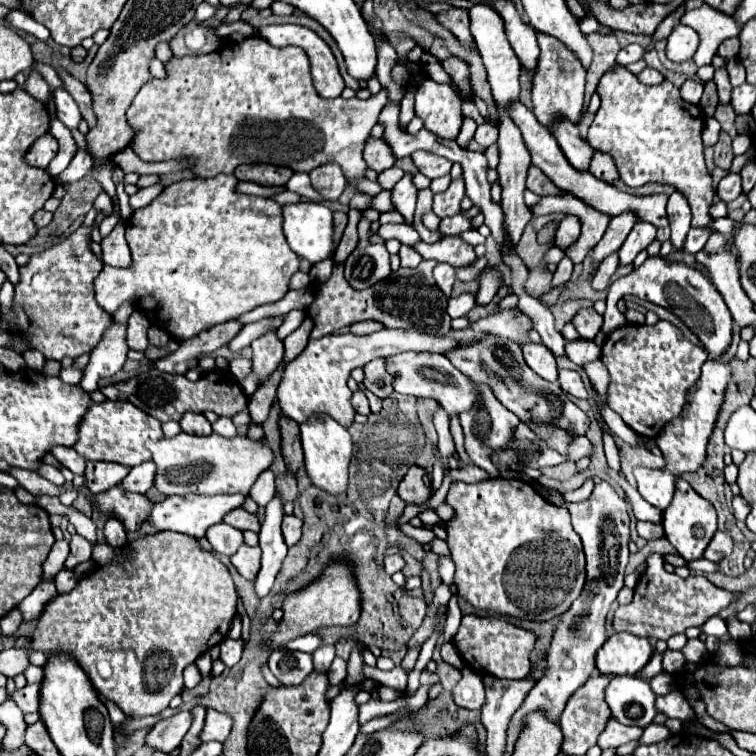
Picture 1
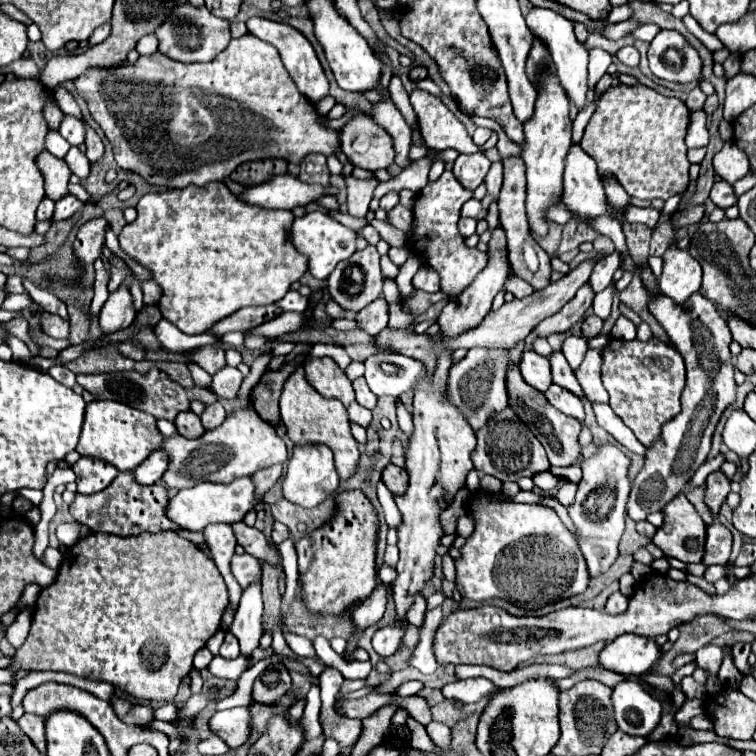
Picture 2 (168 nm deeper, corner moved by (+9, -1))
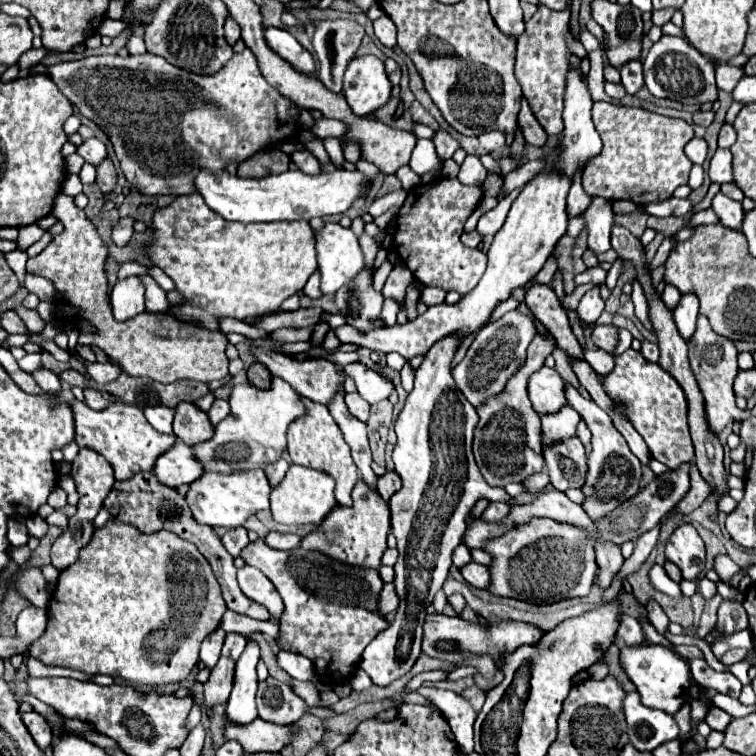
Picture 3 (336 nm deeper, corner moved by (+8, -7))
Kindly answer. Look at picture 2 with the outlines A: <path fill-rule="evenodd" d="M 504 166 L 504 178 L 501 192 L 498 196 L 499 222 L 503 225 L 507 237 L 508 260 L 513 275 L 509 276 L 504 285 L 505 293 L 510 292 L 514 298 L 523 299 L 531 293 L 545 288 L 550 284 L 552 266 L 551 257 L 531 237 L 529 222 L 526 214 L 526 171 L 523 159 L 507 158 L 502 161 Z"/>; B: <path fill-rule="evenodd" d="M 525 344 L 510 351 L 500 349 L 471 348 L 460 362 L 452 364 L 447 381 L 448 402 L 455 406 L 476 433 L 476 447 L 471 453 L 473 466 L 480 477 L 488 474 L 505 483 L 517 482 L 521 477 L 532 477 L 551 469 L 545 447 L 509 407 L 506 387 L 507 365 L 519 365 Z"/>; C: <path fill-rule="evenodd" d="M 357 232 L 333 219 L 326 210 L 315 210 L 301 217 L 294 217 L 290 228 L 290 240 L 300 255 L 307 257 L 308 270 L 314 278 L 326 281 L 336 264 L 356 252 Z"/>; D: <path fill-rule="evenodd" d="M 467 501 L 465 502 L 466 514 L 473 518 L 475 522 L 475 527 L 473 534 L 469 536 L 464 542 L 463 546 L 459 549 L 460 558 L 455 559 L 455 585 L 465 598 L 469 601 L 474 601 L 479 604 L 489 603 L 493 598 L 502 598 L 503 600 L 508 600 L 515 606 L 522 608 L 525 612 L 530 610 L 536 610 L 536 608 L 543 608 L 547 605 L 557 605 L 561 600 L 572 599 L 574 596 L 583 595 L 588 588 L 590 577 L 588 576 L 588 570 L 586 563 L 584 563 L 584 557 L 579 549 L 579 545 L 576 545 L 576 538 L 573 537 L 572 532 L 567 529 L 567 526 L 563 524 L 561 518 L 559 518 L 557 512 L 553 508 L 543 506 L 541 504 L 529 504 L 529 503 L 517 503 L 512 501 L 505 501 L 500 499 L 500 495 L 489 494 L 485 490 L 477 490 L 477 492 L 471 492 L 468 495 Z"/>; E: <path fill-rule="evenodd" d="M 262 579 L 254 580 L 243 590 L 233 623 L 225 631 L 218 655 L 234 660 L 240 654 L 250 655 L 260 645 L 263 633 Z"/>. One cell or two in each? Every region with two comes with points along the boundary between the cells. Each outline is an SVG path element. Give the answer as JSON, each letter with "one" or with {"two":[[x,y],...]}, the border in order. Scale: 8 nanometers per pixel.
{"A":{"two":[[513,274],[524,279],[535,291]]},"B":{"two":[[508,407],[497,412],[484,426],[475,432]]},"C":"one","D":"one","E":{"two":[[225,633],[229,632],[234,637],[238,642],[241,653]]}}

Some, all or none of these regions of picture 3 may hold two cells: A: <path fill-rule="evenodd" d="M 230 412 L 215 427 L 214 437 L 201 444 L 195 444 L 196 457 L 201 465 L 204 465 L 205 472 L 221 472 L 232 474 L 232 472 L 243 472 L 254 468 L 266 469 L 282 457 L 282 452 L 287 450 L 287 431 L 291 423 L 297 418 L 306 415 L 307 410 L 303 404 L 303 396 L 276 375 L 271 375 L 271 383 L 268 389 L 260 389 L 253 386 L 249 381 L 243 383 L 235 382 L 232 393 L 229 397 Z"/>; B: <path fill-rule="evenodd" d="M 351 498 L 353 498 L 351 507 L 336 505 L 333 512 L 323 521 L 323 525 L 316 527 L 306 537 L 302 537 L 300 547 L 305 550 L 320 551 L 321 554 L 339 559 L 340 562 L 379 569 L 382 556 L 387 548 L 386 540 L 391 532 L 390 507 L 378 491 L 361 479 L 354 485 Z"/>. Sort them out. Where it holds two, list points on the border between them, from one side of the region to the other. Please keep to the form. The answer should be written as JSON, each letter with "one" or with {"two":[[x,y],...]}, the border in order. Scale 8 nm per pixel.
{"A":"one","B":"one"}

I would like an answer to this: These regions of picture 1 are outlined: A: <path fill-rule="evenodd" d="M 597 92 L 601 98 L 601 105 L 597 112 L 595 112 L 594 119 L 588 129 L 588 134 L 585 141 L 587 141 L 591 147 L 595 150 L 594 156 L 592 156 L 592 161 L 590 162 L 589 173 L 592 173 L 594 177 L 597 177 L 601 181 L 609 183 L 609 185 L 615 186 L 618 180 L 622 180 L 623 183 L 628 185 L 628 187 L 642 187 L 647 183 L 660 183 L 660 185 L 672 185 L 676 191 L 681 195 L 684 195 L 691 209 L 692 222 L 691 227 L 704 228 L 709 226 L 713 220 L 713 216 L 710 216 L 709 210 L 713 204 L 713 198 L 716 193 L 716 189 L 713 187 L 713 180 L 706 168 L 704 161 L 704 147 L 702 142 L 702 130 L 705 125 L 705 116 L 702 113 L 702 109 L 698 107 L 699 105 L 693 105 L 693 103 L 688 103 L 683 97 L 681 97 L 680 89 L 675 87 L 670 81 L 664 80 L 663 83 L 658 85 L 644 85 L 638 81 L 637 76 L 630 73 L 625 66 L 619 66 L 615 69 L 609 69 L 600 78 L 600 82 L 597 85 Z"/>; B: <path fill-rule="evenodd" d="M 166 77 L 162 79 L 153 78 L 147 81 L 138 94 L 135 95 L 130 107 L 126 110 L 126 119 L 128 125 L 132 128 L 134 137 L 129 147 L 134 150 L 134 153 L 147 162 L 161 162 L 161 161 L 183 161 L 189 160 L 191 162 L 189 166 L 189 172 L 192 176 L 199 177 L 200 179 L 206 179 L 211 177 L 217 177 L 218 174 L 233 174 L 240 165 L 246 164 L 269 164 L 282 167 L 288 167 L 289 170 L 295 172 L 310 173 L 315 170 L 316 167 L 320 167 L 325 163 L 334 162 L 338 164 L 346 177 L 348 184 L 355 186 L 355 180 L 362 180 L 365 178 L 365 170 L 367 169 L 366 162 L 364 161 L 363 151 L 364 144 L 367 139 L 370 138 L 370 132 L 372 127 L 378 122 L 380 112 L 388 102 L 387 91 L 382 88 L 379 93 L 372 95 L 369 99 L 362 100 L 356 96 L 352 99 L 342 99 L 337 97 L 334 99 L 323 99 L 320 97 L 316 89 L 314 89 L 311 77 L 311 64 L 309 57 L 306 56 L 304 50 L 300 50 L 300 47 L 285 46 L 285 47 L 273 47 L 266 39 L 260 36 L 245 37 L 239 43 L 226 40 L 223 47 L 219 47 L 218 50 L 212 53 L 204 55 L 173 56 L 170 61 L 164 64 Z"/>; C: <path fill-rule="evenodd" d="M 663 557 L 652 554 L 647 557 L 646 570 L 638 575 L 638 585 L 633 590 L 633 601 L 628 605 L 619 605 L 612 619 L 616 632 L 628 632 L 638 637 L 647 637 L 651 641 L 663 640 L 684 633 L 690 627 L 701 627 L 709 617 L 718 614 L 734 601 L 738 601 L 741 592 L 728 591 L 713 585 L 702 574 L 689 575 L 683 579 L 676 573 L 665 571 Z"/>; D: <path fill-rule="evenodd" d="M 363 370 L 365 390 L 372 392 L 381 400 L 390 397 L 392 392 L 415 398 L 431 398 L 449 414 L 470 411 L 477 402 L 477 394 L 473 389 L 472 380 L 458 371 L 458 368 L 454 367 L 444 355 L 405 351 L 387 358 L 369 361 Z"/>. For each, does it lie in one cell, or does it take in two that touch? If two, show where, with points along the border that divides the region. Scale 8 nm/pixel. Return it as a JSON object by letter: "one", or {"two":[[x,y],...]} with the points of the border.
{"A":{"two":[[595,151],[604,152],[613,159],[620,179]]},"B":"one","C":"one","D":{"two":[[385,358],[384,368],[391,377],[391,387],[394,391]]}}

